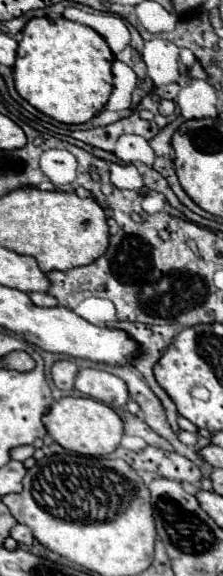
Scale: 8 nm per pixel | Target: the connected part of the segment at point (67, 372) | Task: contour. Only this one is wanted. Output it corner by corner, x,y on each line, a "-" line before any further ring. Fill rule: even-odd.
68,359
58,361
52,367
52,381
56,383
58,389
70,391
70,389
74,389
74,379
76,379
78,371
80,371
80,367
74,361
68,361

